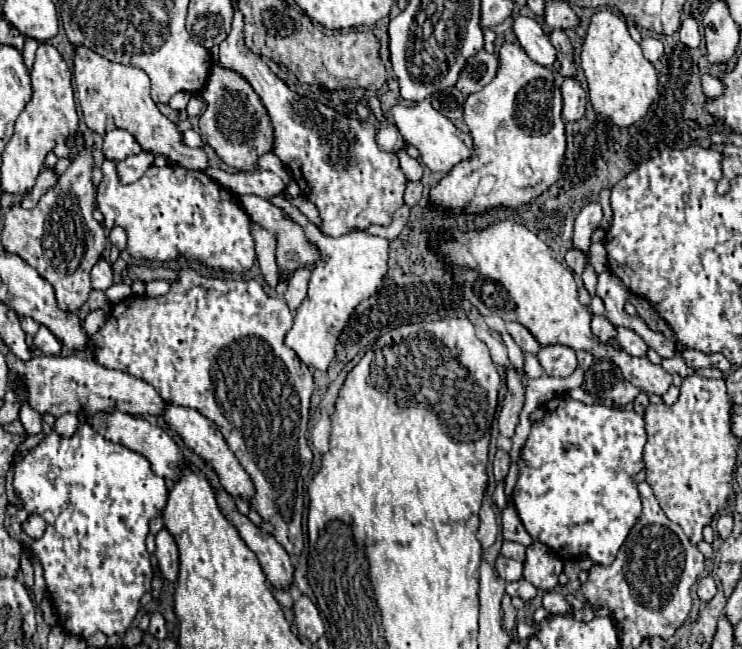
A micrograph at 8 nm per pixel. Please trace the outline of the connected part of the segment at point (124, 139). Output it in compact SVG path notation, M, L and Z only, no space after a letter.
M114 129L108 131L104 135L104 145L102 145L102 153L106 155L106 159L110 161L124 161L130 155L140 153L140 145L138 141L126 131L126 129Z

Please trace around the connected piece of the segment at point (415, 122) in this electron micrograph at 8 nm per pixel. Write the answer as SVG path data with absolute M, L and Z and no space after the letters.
M424 99L424 101L416 103L416 105L410 105L410 107L394 105L388 111L388 117L398 127L400 135L406 141L406 145L414 145L420 151L422 163L432 171L448 173L456 163L460 163L462 159L468 159L472 155L474 145L472 145L470 135L456 129L454 123L450 119L446 119L440 111L436 111L428 99Z

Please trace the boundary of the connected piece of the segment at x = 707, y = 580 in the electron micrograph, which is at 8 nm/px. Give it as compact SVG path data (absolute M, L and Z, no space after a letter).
M706 575L700 583L698 583L698 597L706 603L716 595L716 581L712 575Z

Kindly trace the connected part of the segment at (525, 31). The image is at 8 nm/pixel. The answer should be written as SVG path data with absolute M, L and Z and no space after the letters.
M516 17L514 33L516 33L522 49L534 63L538 63L546 69L554 67L558 53L556 53L554 45L550 43L550 39L544 35L538 21L534 21L530 17Z

